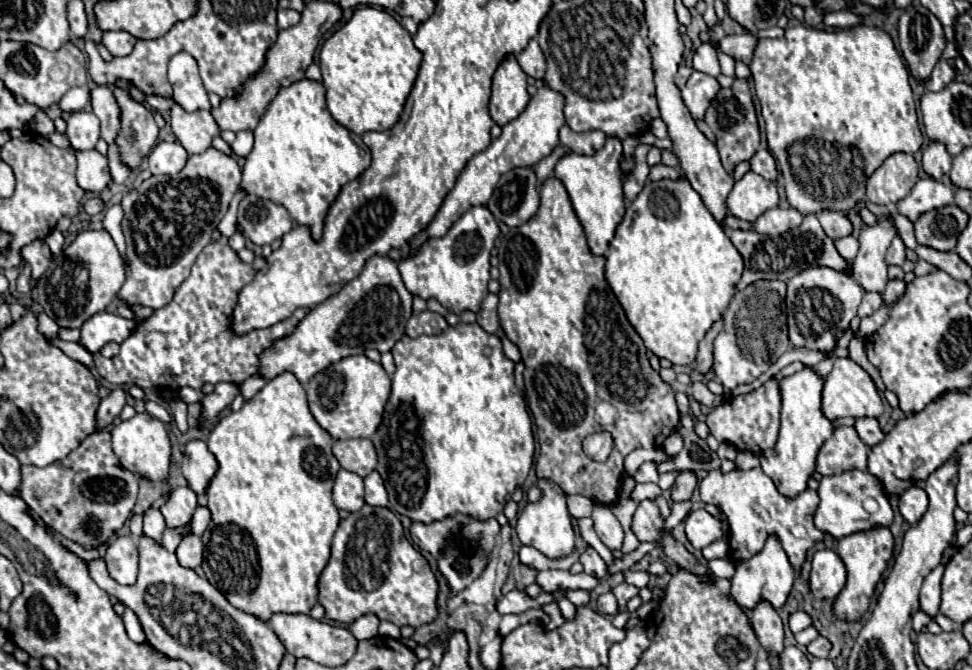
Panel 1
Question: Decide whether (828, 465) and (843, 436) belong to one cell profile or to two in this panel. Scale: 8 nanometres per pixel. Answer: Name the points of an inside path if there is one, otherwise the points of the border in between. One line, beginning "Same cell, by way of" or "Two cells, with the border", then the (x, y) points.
Same cell, by way of (842, 452)

